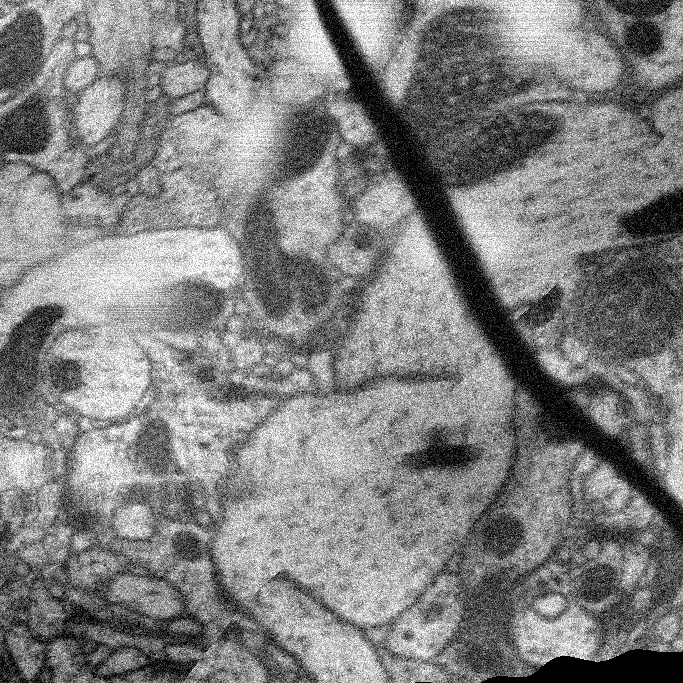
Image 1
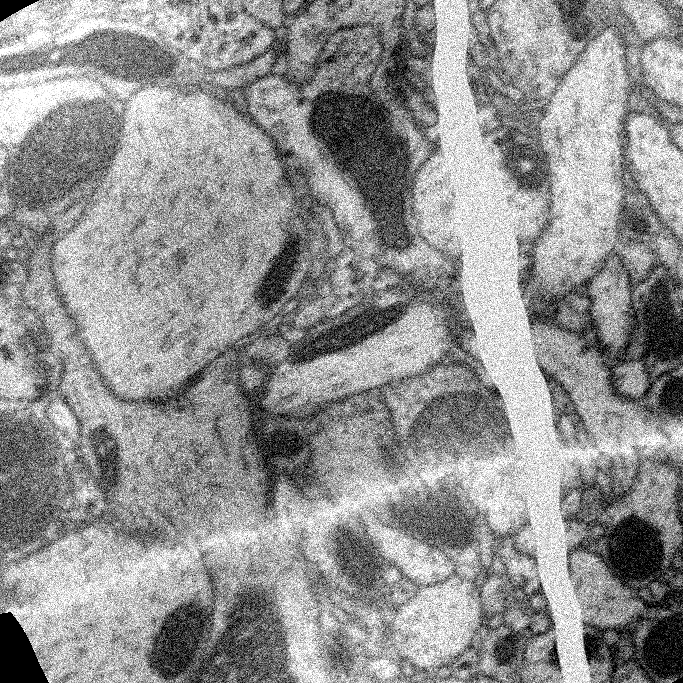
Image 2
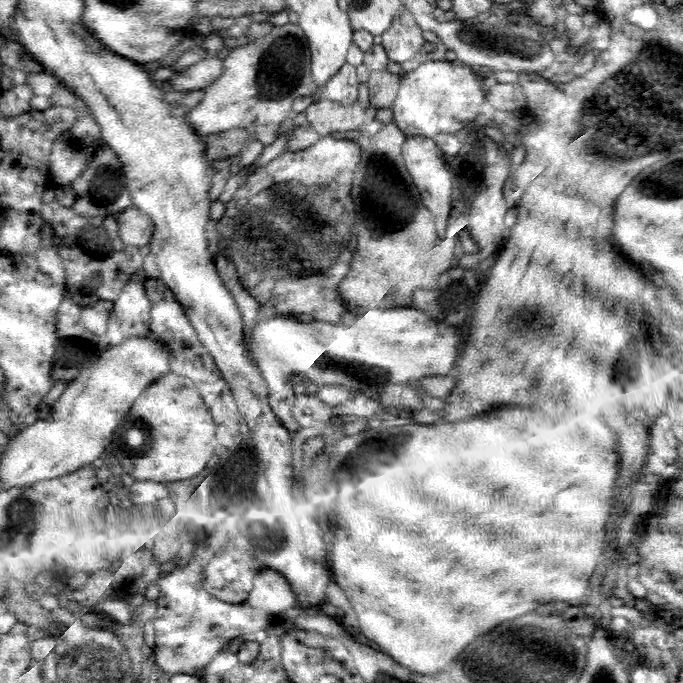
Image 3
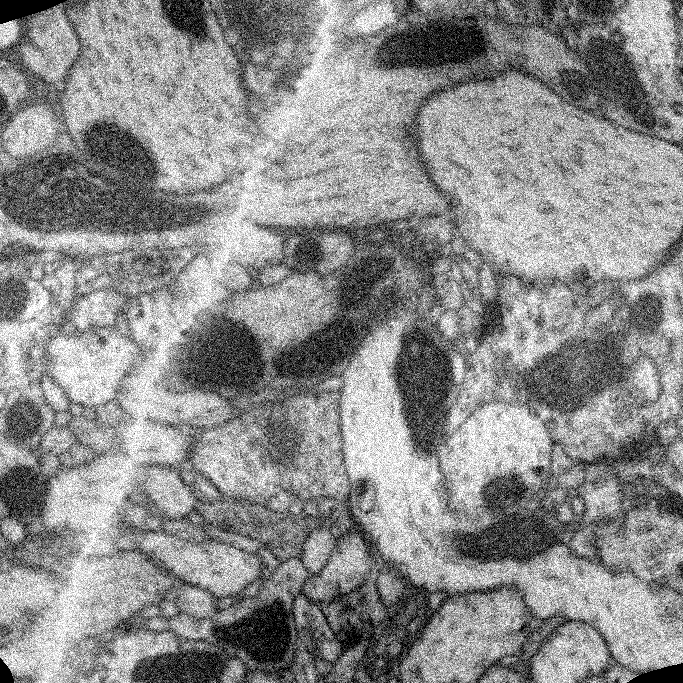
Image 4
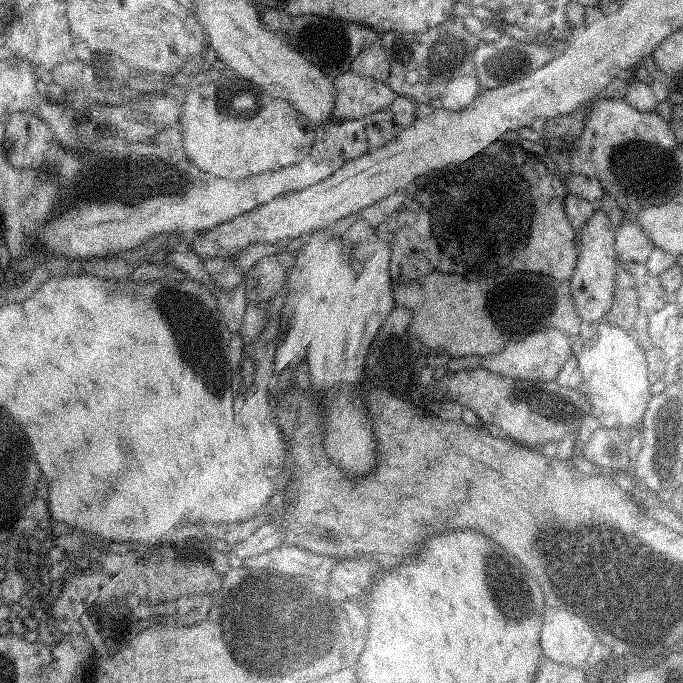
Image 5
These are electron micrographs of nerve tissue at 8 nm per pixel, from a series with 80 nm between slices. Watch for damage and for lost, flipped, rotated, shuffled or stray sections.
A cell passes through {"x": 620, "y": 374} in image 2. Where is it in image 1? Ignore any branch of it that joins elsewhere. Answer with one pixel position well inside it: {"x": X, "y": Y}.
{"x": 93, "y": 210}

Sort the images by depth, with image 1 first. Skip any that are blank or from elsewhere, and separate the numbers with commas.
1, 4, 2, 3, 5

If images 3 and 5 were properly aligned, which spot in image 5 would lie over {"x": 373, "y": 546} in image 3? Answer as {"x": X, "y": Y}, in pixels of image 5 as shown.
{"x": 90, "y": 316}

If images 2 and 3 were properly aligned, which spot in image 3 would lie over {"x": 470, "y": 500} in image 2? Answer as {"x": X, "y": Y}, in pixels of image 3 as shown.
{"x": 349, "y": 185}

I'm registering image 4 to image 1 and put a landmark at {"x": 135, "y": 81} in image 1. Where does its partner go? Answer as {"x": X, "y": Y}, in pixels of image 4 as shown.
{"x": 194, "y": 547}

